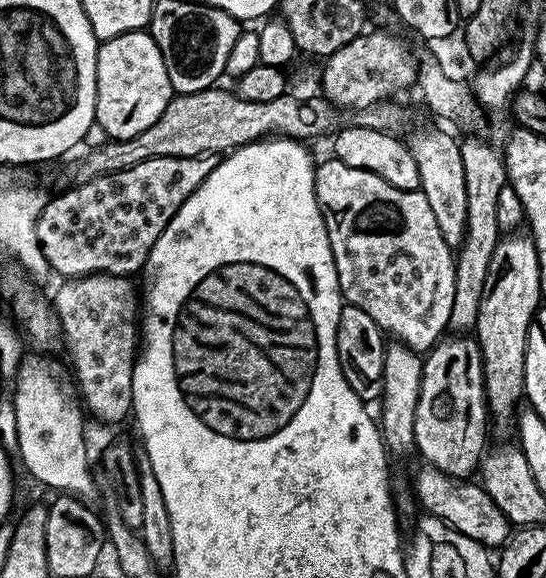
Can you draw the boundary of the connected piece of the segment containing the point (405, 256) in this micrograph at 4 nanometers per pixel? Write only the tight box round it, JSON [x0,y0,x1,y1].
[315,159,455,355]

